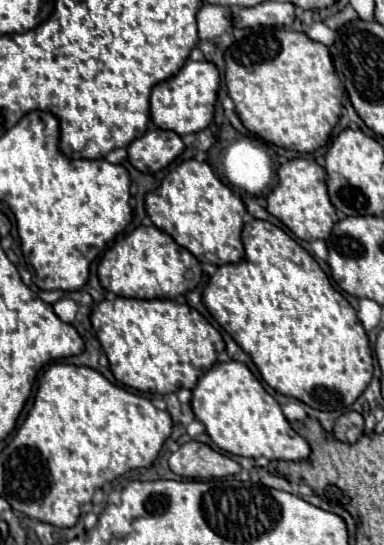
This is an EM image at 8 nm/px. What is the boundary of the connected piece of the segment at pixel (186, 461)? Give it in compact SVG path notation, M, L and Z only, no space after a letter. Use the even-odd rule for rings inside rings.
M190 441L170 455L170 469L186 479L212 479L240 473L240 465L212 447Z

